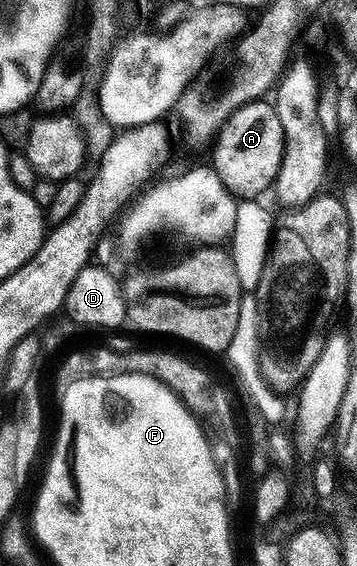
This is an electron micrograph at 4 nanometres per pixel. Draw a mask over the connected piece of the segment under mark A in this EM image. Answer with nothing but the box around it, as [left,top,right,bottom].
[211,101,284,200]

